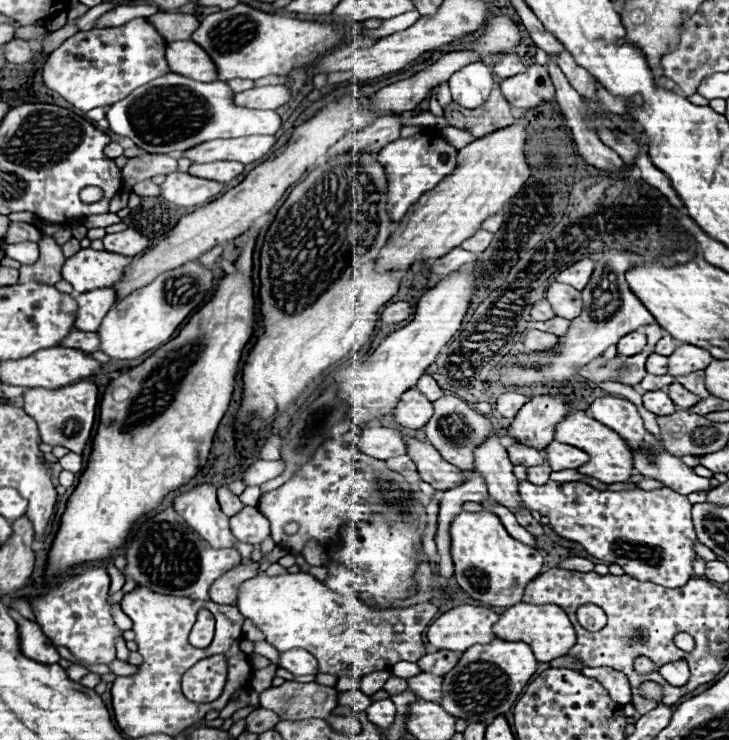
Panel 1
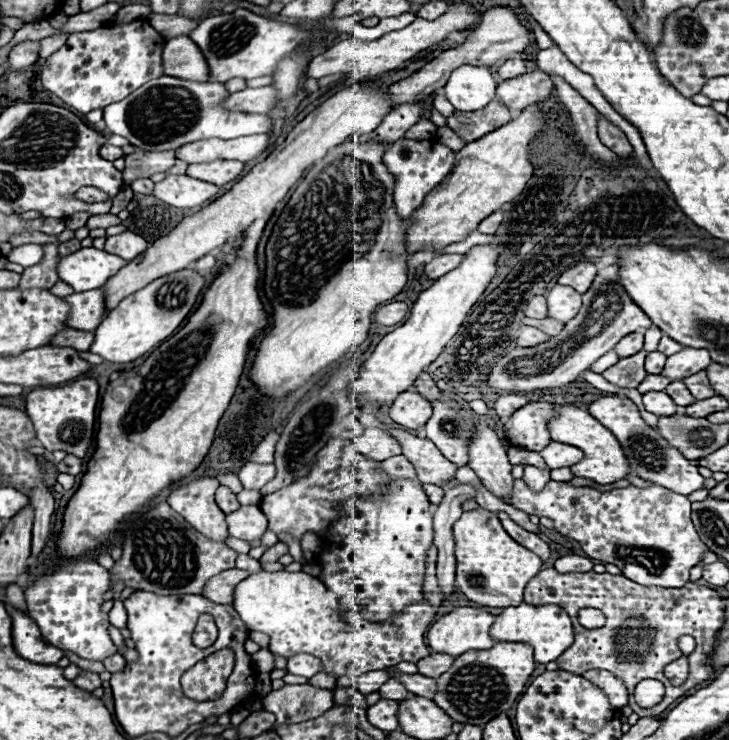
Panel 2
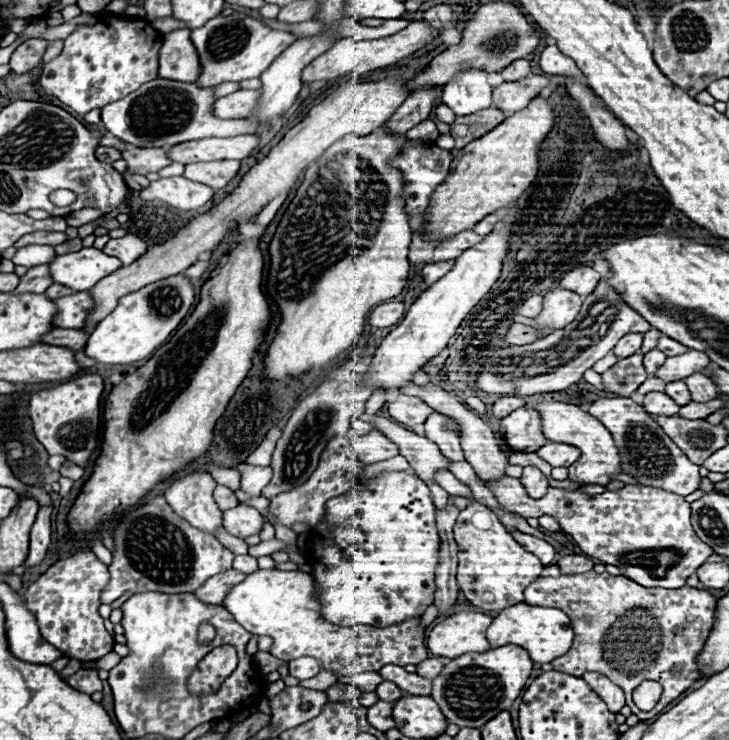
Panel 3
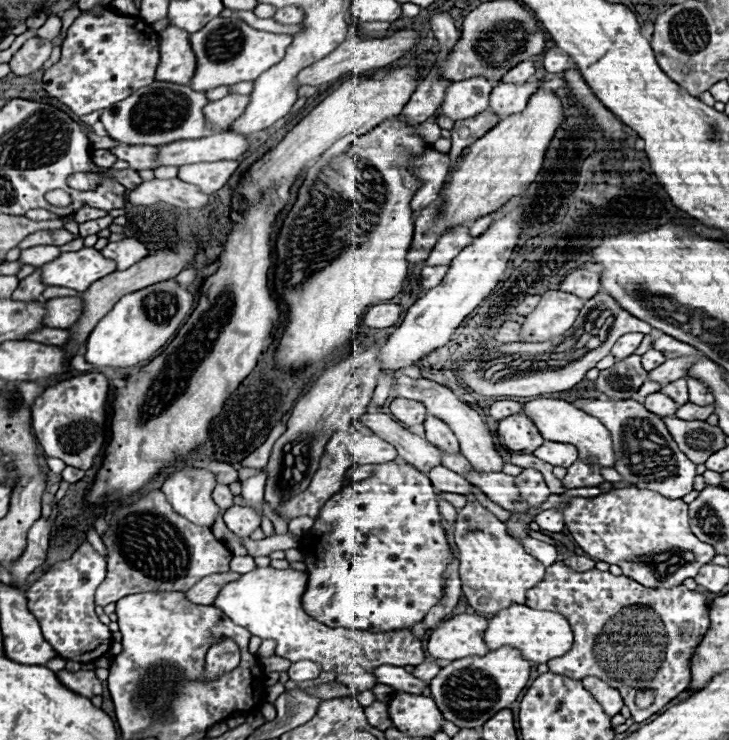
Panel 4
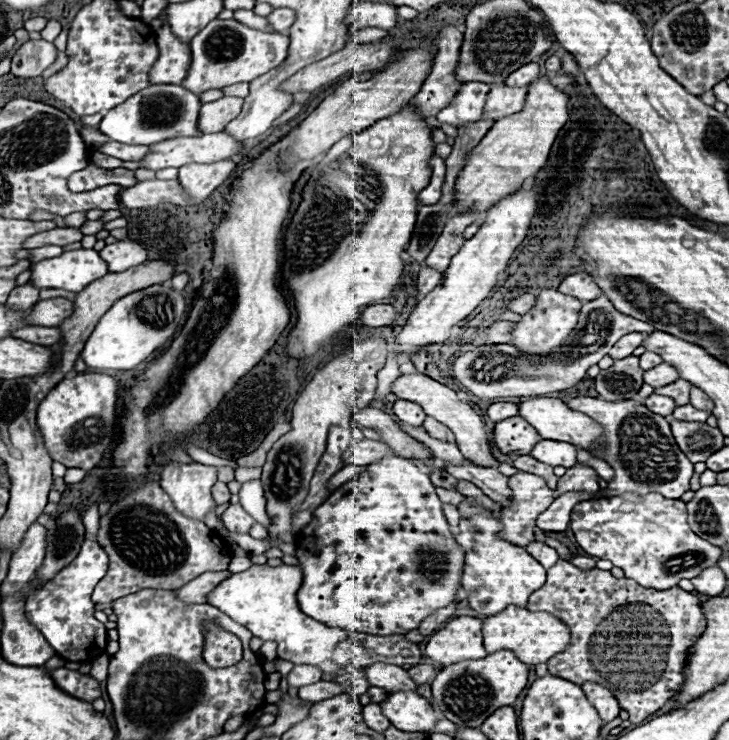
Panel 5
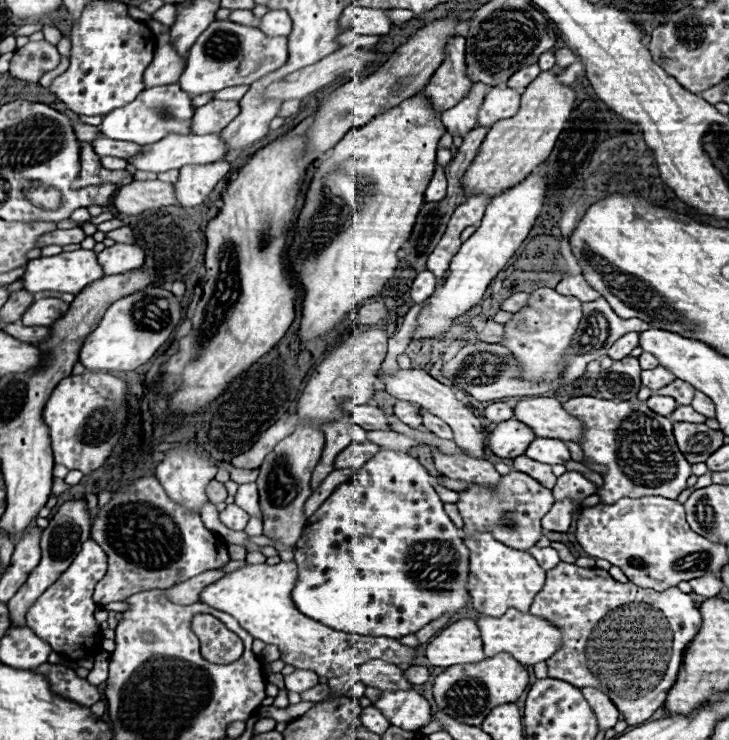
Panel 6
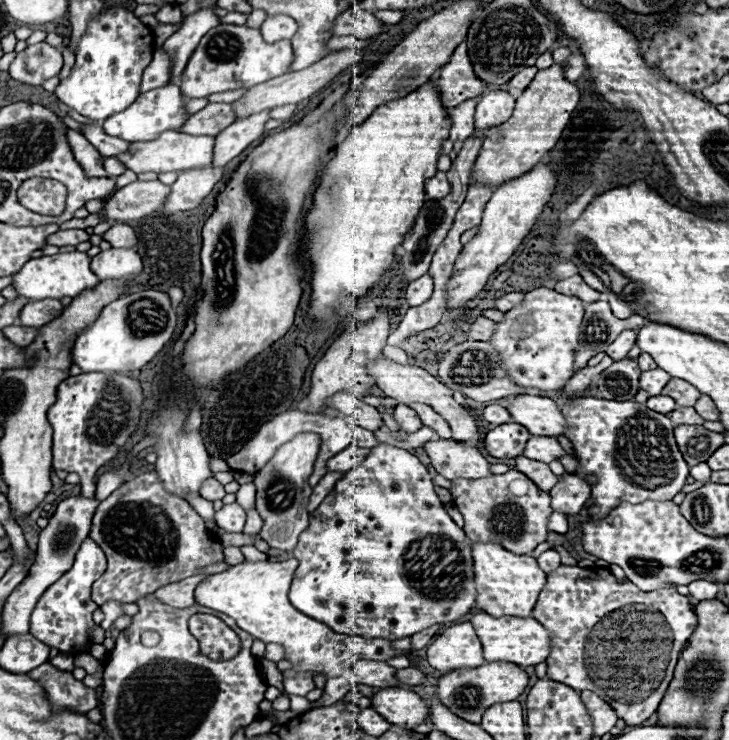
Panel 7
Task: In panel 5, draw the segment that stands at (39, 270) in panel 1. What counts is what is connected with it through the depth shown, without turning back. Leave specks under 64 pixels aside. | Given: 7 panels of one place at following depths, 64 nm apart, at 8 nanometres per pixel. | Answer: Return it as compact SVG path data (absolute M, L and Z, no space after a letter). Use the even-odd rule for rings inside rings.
M30 282L24 284L24 286L18 286L12 290L6 306L12 308L12 310L18 310L18 312L26 312L30 310L36 302L38 302L38 288L34 288Z

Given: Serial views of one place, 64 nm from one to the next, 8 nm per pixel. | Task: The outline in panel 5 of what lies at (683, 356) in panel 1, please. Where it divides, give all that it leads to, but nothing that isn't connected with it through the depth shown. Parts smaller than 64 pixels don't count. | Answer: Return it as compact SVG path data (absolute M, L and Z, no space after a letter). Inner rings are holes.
M660 364L660 366L644 372L644 382L654 386L654 388L656 386L666 386L668 382L676 382L678 378L680 378L678 372L670 364Z

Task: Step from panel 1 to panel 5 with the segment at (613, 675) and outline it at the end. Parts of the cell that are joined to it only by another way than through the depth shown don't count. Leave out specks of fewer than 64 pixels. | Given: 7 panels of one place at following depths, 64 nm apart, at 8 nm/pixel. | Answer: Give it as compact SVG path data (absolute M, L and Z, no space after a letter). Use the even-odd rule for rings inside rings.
M584 682L582 684L582 690L584 690L586 698L592 702L592 706L596 706L600 718L606 724L612 722L620 714L618 700L614 698L614 694L610 690L604 690L600 684L592 684L592 682Z

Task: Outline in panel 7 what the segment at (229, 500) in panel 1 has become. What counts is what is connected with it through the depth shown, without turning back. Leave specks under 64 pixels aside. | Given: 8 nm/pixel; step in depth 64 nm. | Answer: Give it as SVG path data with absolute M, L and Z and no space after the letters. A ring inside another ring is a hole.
M208 478L200 486L200 496L214 502L214 500L222 500L226 496L226 492L224 492L224 486L216 478Z

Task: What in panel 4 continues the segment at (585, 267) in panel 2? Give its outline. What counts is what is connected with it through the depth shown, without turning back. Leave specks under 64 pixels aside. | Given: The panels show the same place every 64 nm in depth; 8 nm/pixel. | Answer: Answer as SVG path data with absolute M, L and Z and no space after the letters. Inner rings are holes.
M576 270L564 278L564 282L560 284L560 290L576 294L578 298L586 300L586 298L594 298L600 292L600 280L596 272Z

